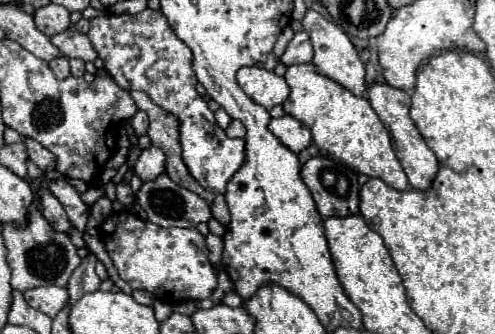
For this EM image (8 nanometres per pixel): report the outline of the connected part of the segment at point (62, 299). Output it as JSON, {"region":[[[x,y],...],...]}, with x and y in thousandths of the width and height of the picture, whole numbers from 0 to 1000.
{"region":[[[81,856],[81,862],[61,862],[48,874],[53,904],[109,952],[125,922],[133,922],[137,904],[137,868],[121,856]]]}

